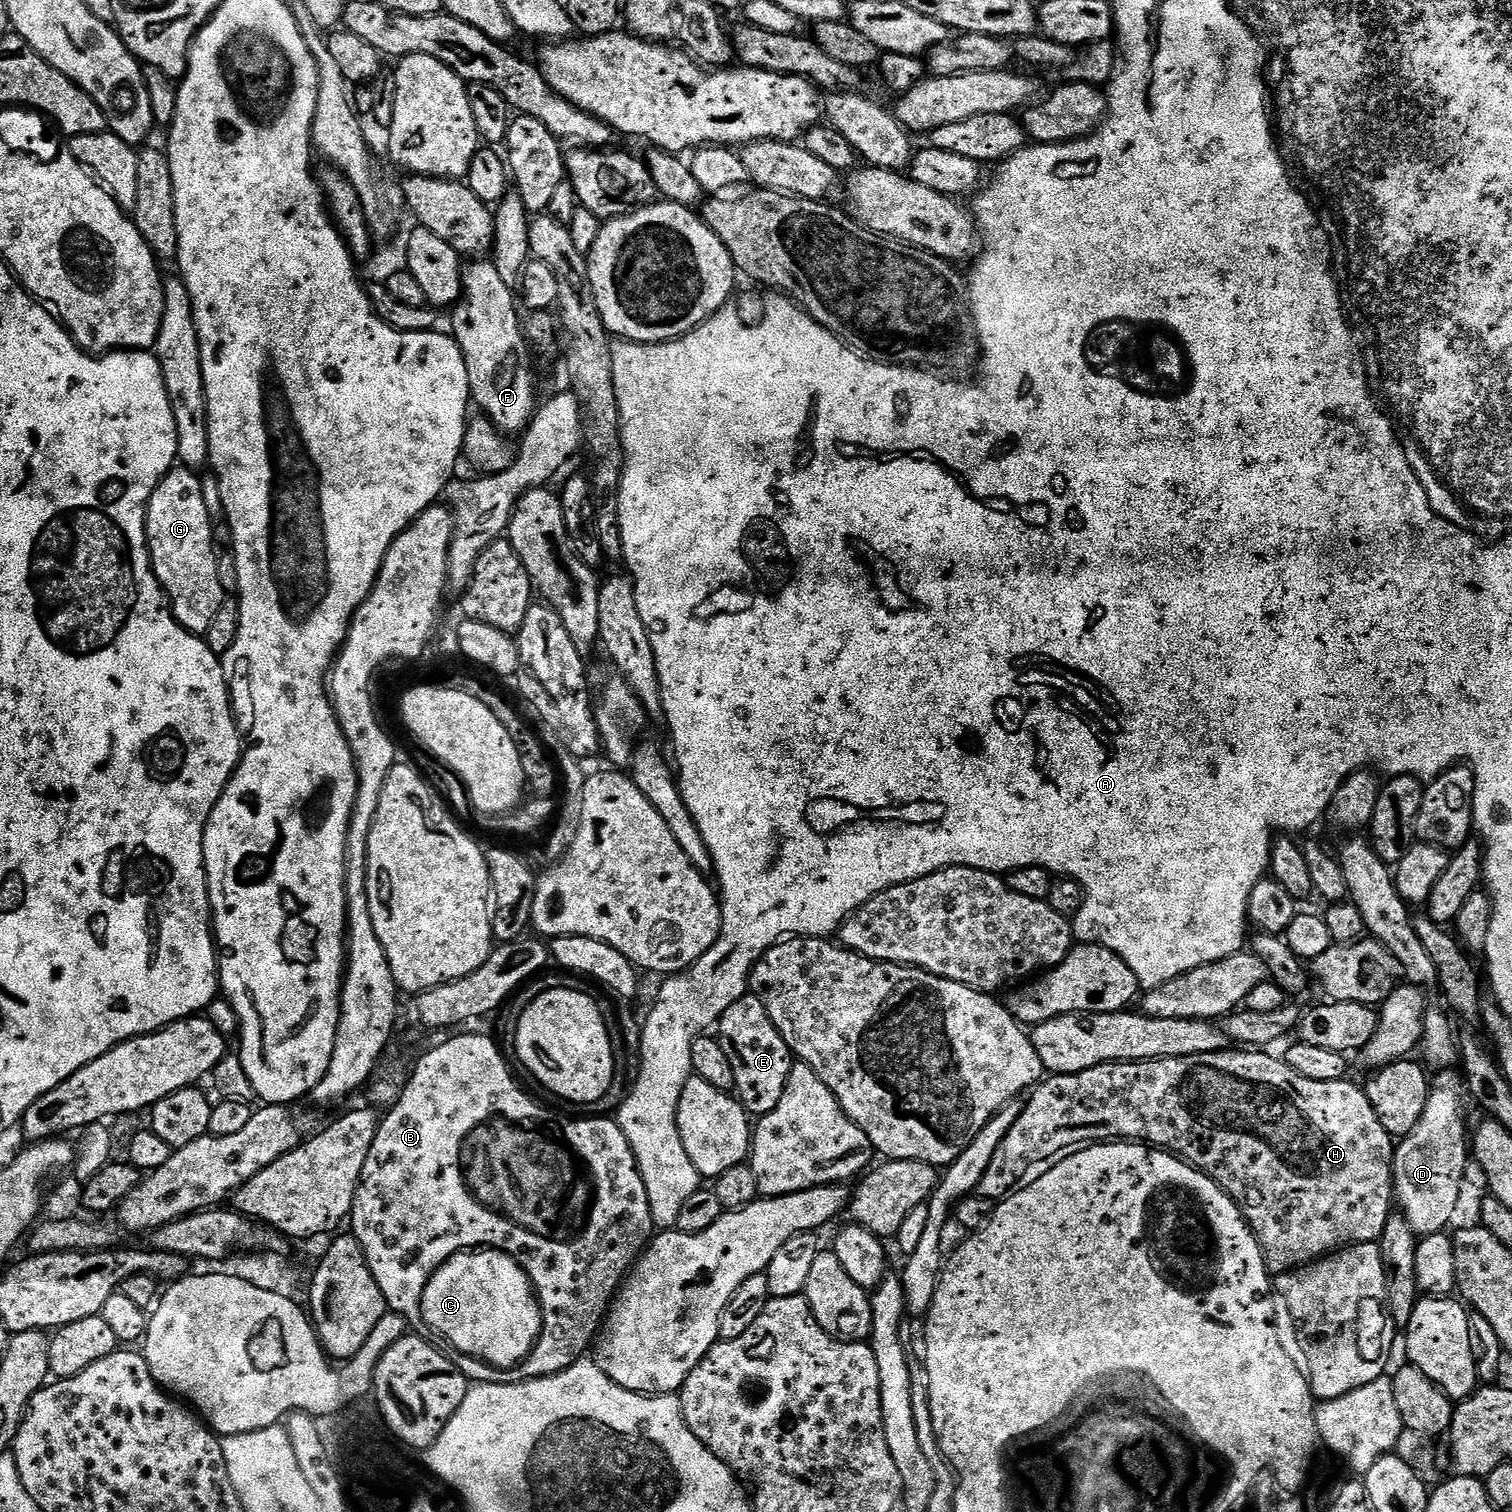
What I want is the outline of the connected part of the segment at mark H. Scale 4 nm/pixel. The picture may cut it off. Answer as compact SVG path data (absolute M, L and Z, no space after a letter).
M1225 1050L1193 1056L1167 1056L1164 1060L1099 1064L1090 1070L1082 1070L1065 1076L1049 1075L1031 1089L1027 1097L1028 1104L1026 1100L1021 1107L1018 1122L1010 1126L1010 1134L1002 1138L1002 1146L998 1146L994 1158L990 1158L990 1166L986 1174L982 1174L979 1195L985 1200L999 1202L1005 1196L1011 1196L1013 1192L1038 1182L1038 1178L1042 1178L1042 1174L1048 1172L1048 1163L1053 1158L1093 1142L1139 1142L1167 1150L1172 1155L1187 1160L1192 1167L1205 1172L1219 1188L1223 1188L1224 1193L1240 1207L1240 1213L1252 1227L1260 1249L1264 1251L1264 1260L1268 1264L1269 1273L1287 1274L1293 1268L1303 1268L1304 1265L1311 1264L1341 1248L1347 1248L1350 1244L1370 1244L1379 1241L1389 1216L1394 1212L1392 1186L1394 1137L1385 1130L1382 1122L1378 1122L1378 1114L1374 1114L1374 1106L1370 1102L1367 1091L1361 1085L1359 1088L1358 1085L1351 1084L1351 1079L1348 1078L1334 1082L1314 1082L1314 1078L1302 1078L1302 1074L1295 1072L1290 1065L1284 1063L1283 1059L1276 1057L1275 1060L1274 1057L1267 1056L1268 1054L1264 1050Z

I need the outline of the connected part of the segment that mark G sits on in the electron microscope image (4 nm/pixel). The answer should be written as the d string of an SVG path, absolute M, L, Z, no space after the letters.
M173 466L160 479L148 503L148 557L152 560L152 572L170 601L172 615L186 631L197 634L210 630L226 599L218 580L218 548L213 541L213 529L201 477L193 469Z

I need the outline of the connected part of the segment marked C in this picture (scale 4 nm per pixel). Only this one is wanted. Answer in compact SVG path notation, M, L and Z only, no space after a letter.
M464 1246L448 1252L448 1256L442 1258L426 1276L426 1282L418 1296L418 1312L422 1320L422 1339L440 1346L440 1353L446 1358L458 1354L474 1364L480 1364L486 1370L496 1372L498 1376L504 1374L520 1376L520 1370L526 1368L526 1364L536 1352L532 1338L538 1326L538 1312L534 1308L522 1272L502 1256L476 1254L474 1248L464 1248Z

